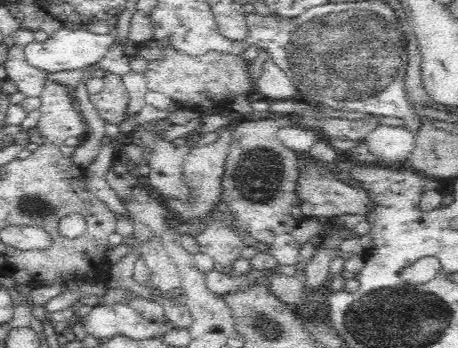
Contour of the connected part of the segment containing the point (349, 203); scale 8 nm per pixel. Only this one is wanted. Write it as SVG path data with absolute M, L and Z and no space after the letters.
M314 164L308 171L298 176L297 194L300 198L300 210L306 218L323 217L332 218L341 214L370 215L377 203L371 200L365 189L352 187L327 173L325 165Z

